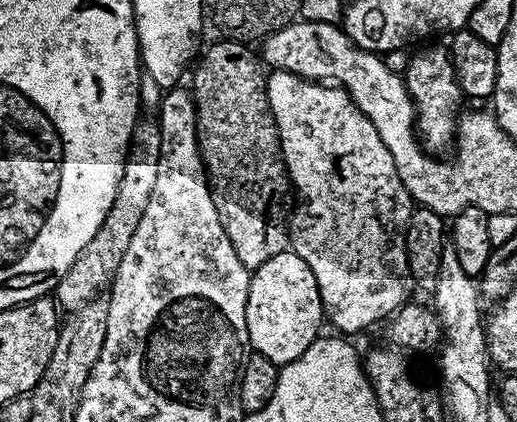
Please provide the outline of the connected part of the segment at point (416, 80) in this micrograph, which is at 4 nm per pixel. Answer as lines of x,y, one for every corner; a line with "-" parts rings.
447,47
424,48
421,52
413,51
408,68
402,75
404,84
412,95
412,104
416,107
416,130
421,145
429,153
443,153
440,151
447,144
449,147
456,135
456,121
461,111
460,100
462,101
462,93
456,81
452,59
448,57

